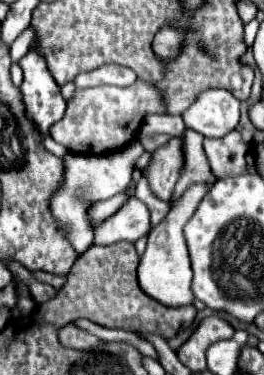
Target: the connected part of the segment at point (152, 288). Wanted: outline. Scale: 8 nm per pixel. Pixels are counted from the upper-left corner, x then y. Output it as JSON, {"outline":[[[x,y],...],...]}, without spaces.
{"outline":[[[201,183],[195,187],[189,187],[189,191],[171,207],[167,217],[159,225],[155,225],[149,233],[147,249],[145,249],[139,269],[137,269],[139,285],[149,297],[155,297],[159,303],[163,303],[167,307],[191,305],[191,301],[193,301],[193,293],[191,293],[193,273],[191,273],[191,263],[189,263],[187,245],[185,245],[185,237],[183,237],[183,227],[207,191],[209,191],[209,187],[201,185]]]}

